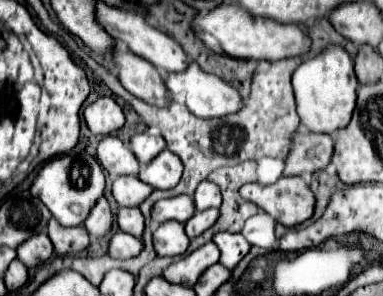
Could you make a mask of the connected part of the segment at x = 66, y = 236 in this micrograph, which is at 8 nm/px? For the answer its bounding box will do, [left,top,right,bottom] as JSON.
[48,218,88,254]

